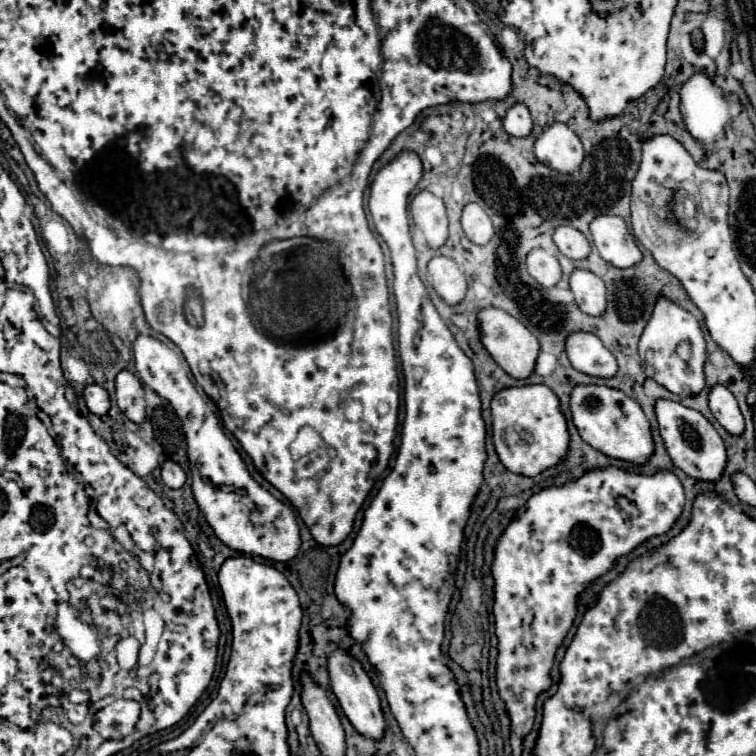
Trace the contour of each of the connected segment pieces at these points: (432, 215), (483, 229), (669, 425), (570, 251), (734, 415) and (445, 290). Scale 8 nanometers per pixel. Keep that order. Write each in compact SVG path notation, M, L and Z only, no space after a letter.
M429 190L417 192L411 200L411 216L431 248L439 248L447 240L447 214L439 196Z
M469 202L465 208L463 208L463 214L461 214L461 226L467 234L467 238L475 244L485 244L491 240L491 236L495 234L493 230L493 224L491 224L491 218L487 216L487 212L475 204L475 202Z
M659 398L659 402L655 402L655 416L659 424L659 434L673 464L691 478L711 480L711 482L719 480L727 456L725 456L725 444L717 434L715 426L701 412L667 398Z
M557 226L553 232L553 242L567 258L573 258L573 260L583 260L589 254L587 238L571 226Z
M711 386L709 390L709 408L717 422L729 432L729 434L741 434L745 428L743 416L739 412L735 396L725 386Z
M435 256L429 260L427 270L433 278L433 288L435 292L447 302L447 304L457 304L465 296L465 274L459 270L457 262L447 258L447 256Z

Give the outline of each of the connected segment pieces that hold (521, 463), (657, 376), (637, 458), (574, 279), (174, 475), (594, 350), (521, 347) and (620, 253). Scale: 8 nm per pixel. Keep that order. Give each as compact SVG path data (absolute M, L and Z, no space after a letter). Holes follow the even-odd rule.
M525 384L499 390L491 400L493 416L493 446L501 464L523 476L537 476L553 468L567 452L569 432L565 416L559 410L559 398L545 384ZM525 434L529 434L525 438Z
M659 294L657 302L653 306L653 314L641 334L639 340L639 356L643 362L643 368L649 378L663 384L669 392L679 396L691 396L705 388L705 376L703 376L703 364L705 364L705 340L703 332L699 328L699 322L693 314L689 314L685 308L681 308L677 302L671 302L671 298ZM681 342L689 342L691 346L691 358L681 360L677 356L677 346Z
M577 384L571 390L569 410L581 438L603 454L635 464L647 462L647 458L653 454L649 420L645 418L641 406L635 400L627 398L627 394L623 394L621 390L599 384Z
M575 270L569 278L571 292L575 294L577 306L591 316L599 316L605 312L605 284L599 276L589 270Z
M165 460L161 464L161 478L169 488L181 488L185 484L185 480L187 480L181 466L177 462L173 462L173 460Z
M587 332L569 334L565 342L565 352L569 362L589 376L609 378L617 372L615 356L603 346L603 342L599 342L595 334Z
M483 308L479 312L479 330L485 350L509 376L523 380L533 372L539 354L539 340L517 318L511 318L511 314L499 308Z
M599 214L599 218L593 218L589 230L601 258L609 264L617 268L629 268L641 260L641 252L623 218Z

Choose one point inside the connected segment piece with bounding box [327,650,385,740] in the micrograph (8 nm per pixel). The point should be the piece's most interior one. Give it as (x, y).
(358, 698)

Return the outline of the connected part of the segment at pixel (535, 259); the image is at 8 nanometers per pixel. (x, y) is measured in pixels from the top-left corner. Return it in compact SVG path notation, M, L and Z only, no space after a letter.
M535 248L527 254L527 272L545 288L553 288L561 278L561 266L553 254L547 250Z

